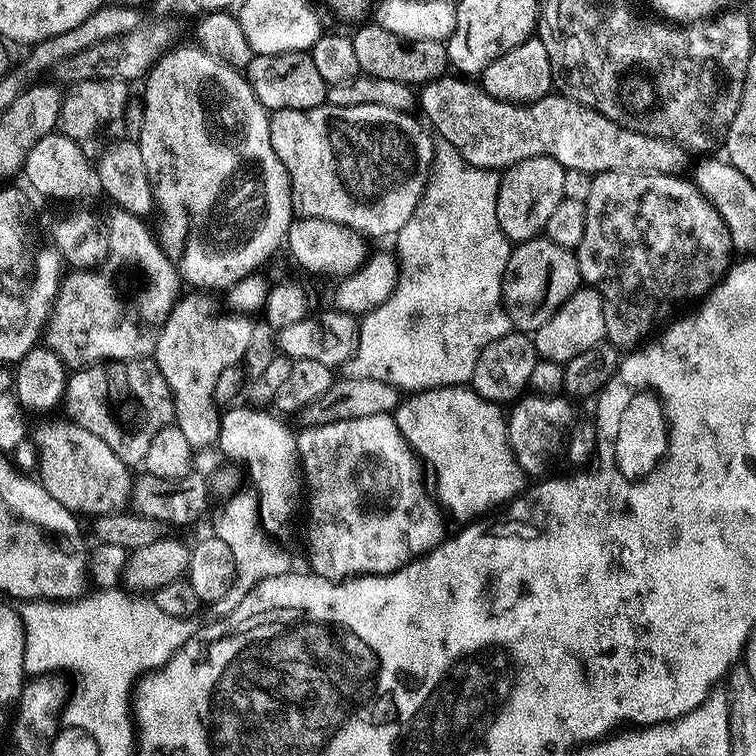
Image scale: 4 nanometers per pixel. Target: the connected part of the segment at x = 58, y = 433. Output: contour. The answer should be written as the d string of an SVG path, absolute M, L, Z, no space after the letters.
M61 418L40 423L32 432L30 440L25 446L15 449L14 462L22 472L33 471L38 458L38 478L48 494L53 495L62 506L73 514L90 514L97 516L111 513L114 509L115 496L112 488L122 486L129 489L132 476L129 467L122 462L114 450L111 450L102 438L98 438L92 431L76 423Z

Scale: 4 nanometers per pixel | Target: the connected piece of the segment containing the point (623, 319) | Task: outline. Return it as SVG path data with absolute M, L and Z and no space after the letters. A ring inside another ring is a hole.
M598 172L593 177L592 195L597 200L602 199L597 204L585 205L586 230L582 242L574 249L576 266L579 279L598 289L604 300L604 335L607 343L616 348L632 350L643 345L661 325L681 311L679 308L687 300L699 301L707 296L733 263L734 249L726 222L695 183L691 179L683 180L682 176L656 172Z

